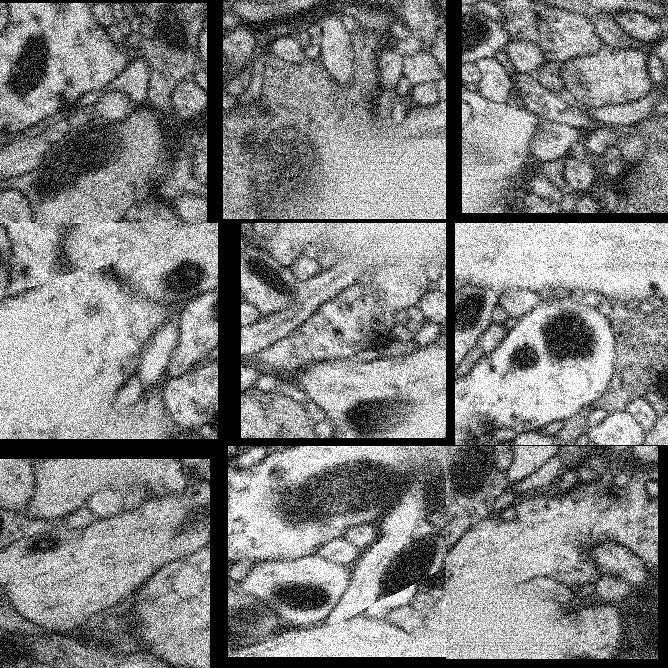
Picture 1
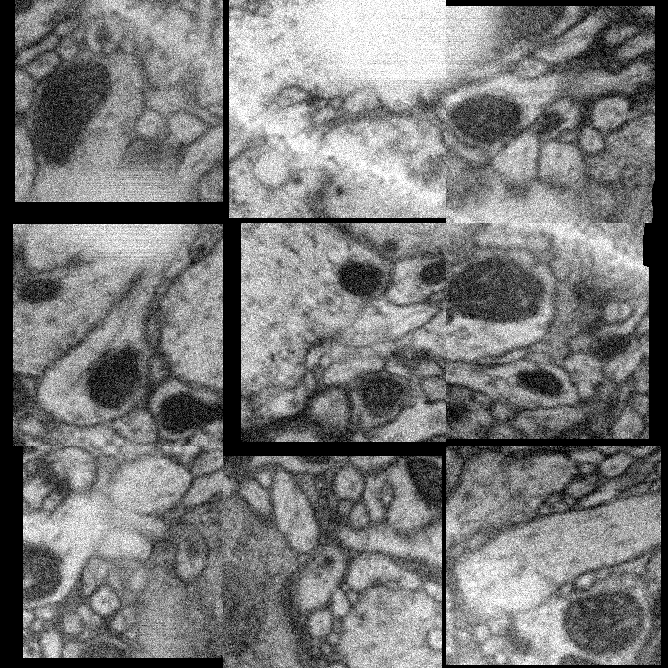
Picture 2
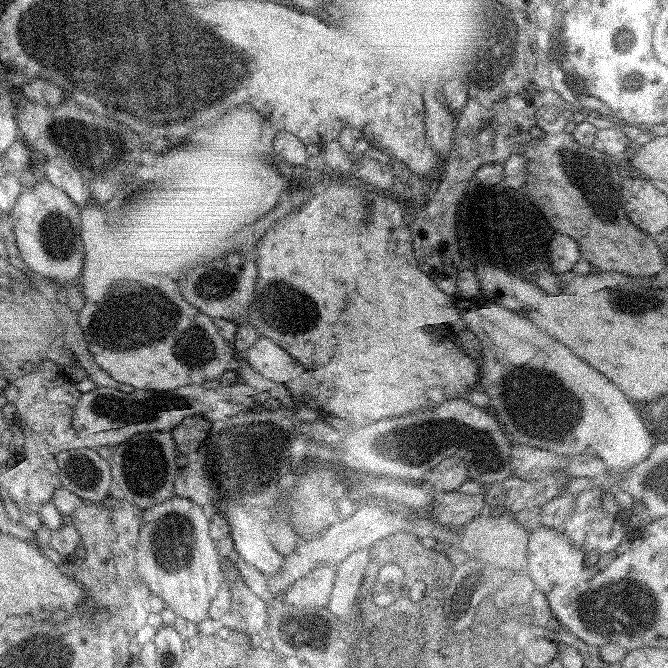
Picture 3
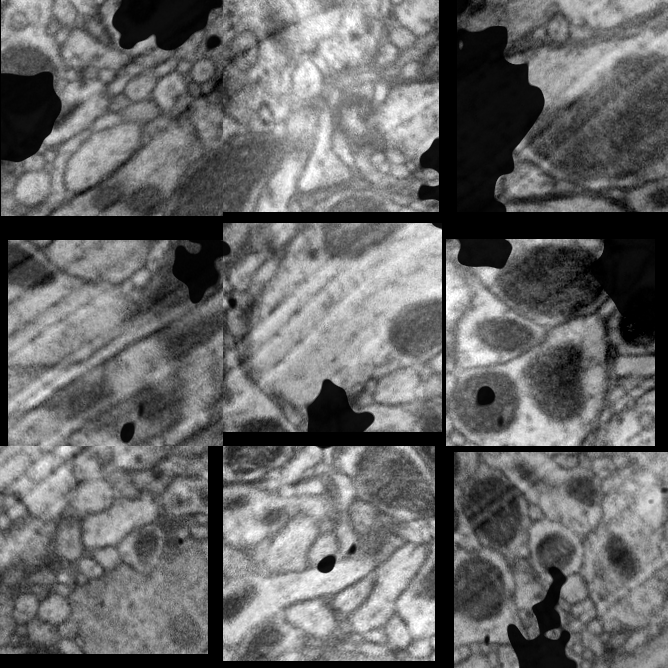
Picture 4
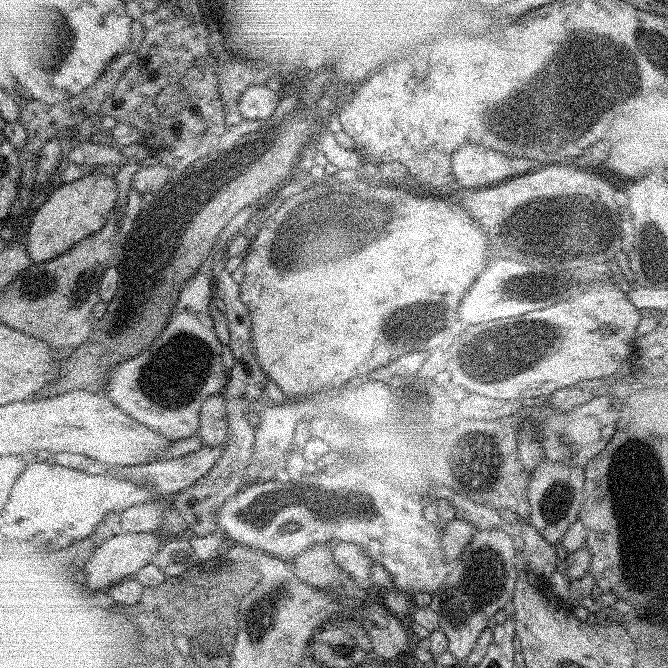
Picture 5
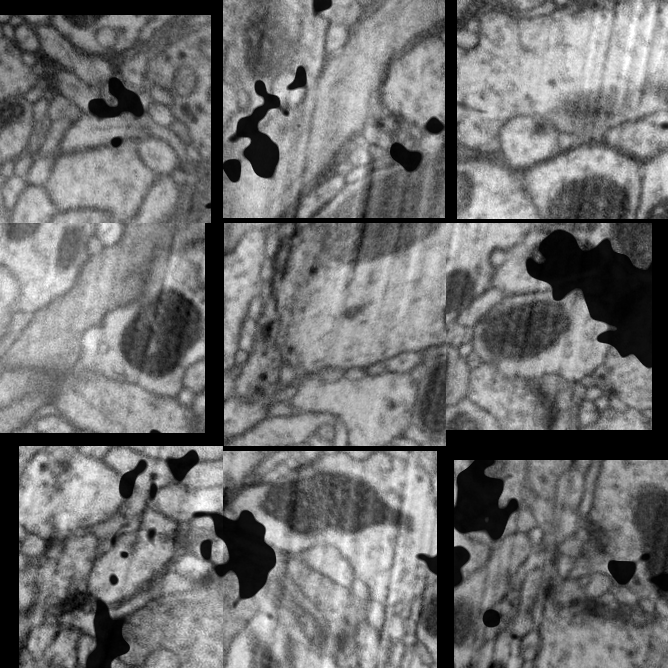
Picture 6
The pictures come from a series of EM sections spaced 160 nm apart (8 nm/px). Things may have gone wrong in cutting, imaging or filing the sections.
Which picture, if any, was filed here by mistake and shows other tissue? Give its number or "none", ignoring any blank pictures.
none

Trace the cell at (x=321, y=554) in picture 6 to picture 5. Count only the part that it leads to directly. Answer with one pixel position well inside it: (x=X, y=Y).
(x=354, y=560)

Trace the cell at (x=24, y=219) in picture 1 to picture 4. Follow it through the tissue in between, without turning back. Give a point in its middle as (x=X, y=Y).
(x=102, y=154)

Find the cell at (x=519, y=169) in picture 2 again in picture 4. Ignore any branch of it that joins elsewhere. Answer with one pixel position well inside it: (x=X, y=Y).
(x=539, y=408)

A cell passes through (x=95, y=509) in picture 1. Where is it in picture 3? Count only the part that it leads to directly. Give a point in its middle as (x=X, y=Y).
(x=563, y=254)

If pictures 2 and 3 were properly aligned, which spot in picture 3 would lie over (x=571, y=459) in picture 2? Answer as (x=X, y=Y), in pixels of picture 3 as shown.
(x=59, y=496)

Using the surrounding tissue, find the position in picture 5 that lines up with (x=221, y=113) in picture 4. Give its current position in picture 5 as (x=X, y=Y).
(x=155, y=165)

